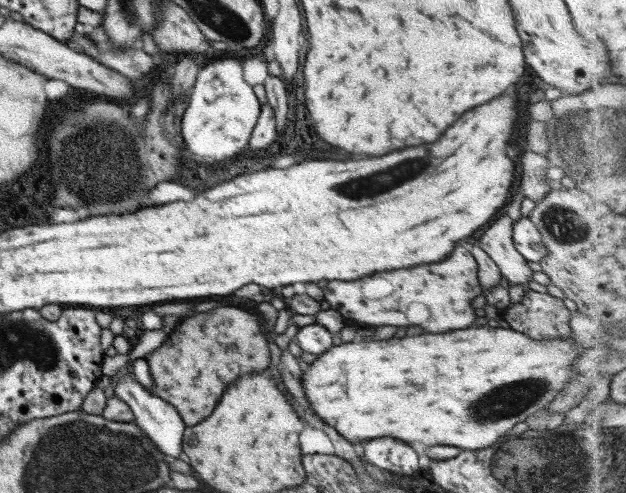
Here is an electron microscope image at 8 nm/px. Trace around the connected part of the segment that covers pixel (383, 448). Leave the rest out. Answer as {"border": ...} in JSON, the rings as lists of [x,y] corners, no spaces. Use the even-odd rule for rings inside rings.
{"border":[[[392,438],[370,440],[364,446],[362,454],[366,462],[394,474],[410,476],[418,470],[419,466],[418,454],[408,444],[392,440]]]}

